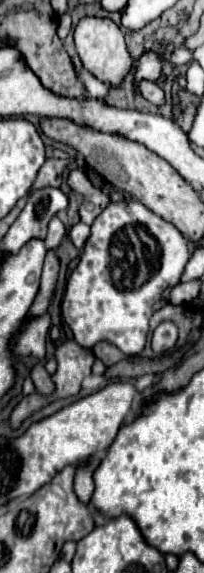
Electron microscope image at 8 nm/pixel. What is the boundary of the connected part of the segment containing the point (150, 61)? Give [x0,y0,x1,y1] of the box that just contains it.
[136,50,162,86]

